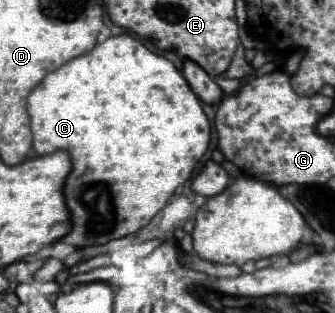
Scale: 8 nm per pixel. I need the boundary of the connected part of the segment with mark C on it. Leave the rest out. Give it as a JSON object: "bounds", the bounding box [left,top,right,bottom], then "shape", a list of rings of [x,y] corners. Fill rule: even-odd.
{"bounds":[27,35,211,249],"shape":[[[117,35],[117,37],[109,37],[103,43],[97,43],[89,53],[75,57],[73,61],[65,63],[63,67],[59,67],[57,71],[49,73],[29,95],[27,99],[27,111],[31,117],[31,131],[33,131],[33,151],[37,155],[45,155],[45,153],[55,153],[55,151],[67,151],[71,155],[71,173],[65,181],[63,187],[63,195],[65,195],[65,203],[71,215],[71,231],[59,239],[61,243],[73,245],[75,249],[89,249],[91,247],[101,247],[107,245],[111,239],[121,239],[127,235],[135,235],[139,229],[143,229],[165,205],[167,201],[175,195],[177,187],[181,187],[193,173],[195,165],[199,163],[199,159],[203,157],[203,153],[207,151],[209,145],[209,135],[211,128],[207,115],[203,113],[203,107],[197,99],[197,95],[191,91],[191,87],[187,85],[185,77],[181,75],[181,71],[163,55],[155,55],[151,53],[139,39],[131,37],[131,35]]]}

